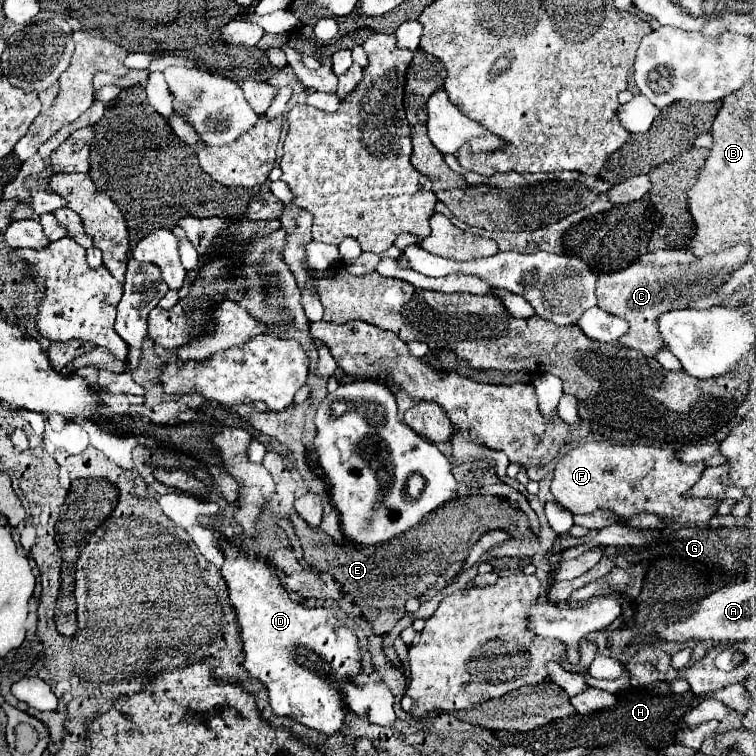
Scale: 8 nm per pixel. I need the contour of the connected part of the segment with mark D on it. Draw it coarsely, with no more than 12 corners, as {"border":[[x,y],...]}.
{"border":[[227,539],[221,573],[243,665],[273,713],[325,735],[361,671],[331,609],[291,601]]}

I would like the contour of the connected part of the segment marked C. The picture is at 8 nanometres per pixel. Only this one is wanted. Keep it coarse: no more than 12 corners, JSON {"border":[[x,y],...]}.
{"border":[[739,243],[681,267],[629,265],[597,279],[597,307],[629,321],[621,343],[665,347],[657,319],[717,293]]}

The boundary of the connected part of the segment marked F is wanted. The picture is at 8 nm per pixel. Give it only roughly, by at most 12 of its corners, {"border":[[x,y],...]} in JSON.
{"border":[[581,443],[559,459],[555,501],[573,515],[649,511],[705,523],[687,495],[705,465],[669,448]]}

